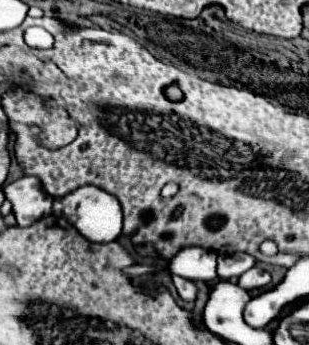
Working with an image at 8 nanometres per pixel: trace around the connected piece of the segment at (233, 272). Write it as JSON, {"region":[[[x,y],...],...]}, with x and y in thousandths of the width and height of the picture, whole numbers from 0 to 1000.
{"region":[[[754,733],[754,739],[709,739],[709,768],[702,768],[702,791],[715,809],[741,814],[741,809],[767,809],[780,803],[799,780],[812,780],[825,768],[825,745],[799,739],[799,733]]]}

